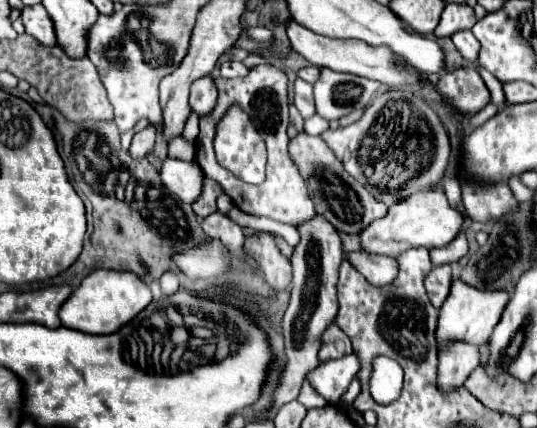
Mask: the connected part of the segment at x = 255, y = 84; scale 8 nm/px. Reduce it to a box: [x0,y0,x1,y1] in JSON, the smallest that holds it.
[196,63,314,225]

